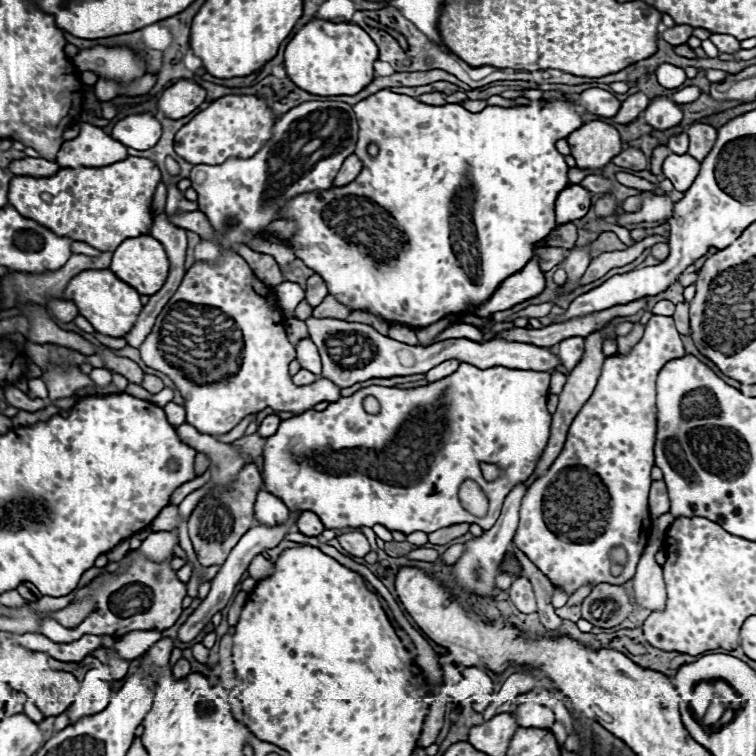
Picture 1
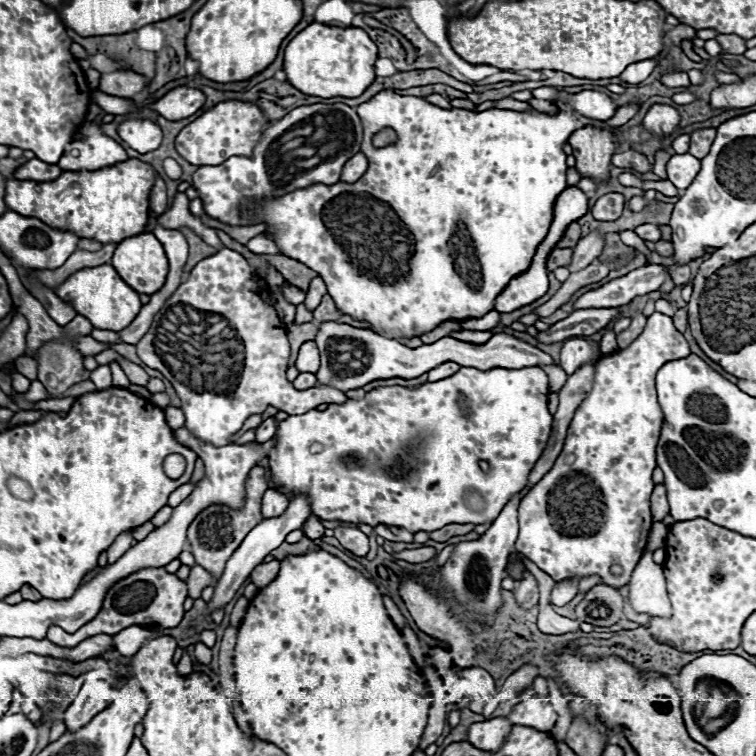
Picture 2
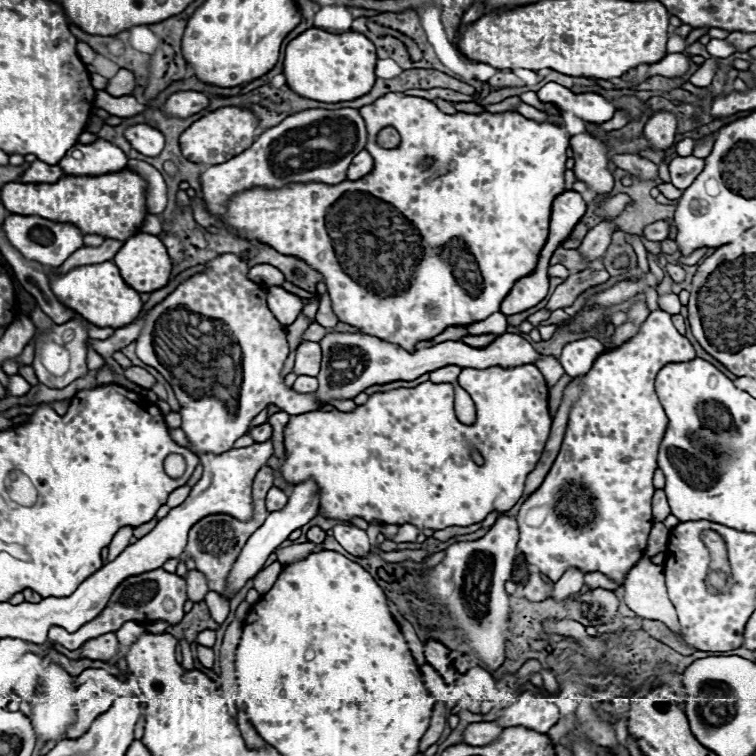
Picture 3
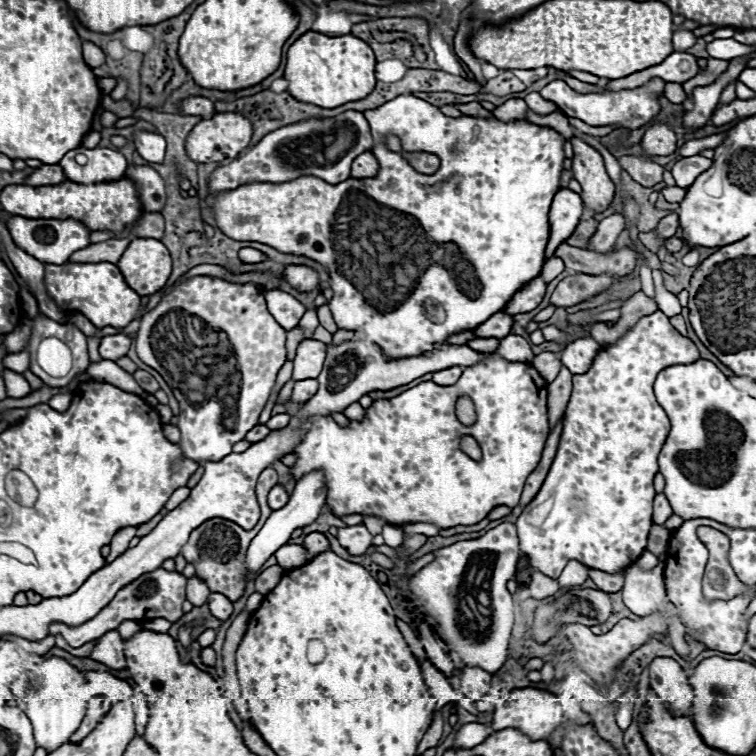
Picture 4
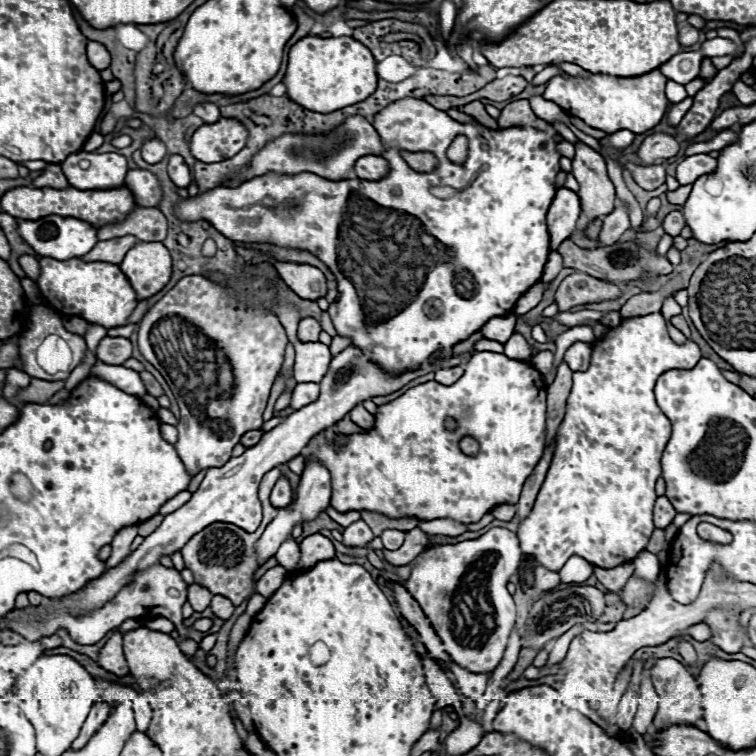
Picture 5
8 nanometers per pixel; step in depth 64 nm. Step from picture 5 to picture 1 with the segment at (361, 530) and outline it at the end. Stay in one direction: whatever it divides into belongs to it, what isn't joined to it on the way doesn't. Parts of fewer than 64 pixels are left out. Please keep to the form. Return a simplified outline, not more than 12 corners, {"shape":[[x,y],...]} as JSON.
{"shape":[[358,530],[338,532],[342,548],[358,558],[370,552],[368,538]]}

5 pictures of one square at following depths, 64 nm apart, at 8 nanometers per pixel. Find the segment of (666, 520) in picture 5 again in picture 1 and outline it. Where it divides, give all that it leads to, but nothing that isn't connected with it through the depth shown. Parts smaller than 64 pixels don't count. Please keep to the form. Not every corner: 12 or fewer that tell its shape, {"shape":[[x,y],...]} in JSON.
{"shape":[[652,482],[650,516],[656,520],[670,510],[666,484]]}

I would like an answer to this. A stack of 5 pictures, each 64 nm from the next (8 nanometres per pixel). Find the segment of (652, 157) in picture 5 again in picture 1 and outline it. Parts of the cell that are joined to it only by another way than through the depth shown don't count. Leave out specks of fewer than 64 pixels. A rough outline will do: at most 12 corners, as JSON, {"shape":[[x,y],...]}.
{"shape":[[658,96],[644,120],[654,130],[680,124],[682,110],[672,98]]}

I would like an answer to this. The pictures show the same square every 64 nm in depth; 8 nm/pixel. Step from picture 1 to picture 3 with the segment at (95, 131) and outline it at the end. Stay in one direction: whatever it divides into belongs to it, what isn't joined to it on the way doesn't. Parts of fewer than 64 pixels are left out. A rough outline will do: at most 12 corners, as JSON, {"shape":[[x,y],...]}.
{"shape":[[106,140],[76,144],[60,160],[64,174],[98,176],[126,168],[126,154]]}

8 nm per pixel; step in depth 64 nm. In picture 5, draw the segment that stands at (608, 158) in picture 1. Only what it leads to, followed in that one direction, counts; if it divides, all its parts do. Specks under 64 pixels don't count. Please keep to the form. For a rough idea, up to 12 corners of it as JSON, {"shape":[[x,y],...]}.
{"shape":[[578,142],[572,174],[588,222],[614,210],[606,160]]}

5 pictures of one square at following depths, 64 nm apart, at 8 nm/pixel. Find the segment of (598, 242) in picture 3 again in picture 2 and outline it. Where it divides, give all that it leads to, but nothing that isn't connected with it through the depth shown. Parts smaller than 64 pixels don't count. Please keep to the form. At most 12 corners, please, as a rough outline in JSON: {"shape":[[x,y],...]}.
{"shape":[[590,232],[574,248],[568,270],[578,272],[604,250],[604,234]]}

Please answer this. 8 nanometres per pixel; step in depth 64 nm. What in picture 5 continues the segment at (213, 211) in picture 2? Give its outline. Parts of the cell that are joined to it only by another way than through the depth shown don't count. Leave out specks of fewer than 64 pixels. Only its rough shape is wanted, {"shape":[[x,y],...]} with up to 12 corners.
{"shape":[[362,116],[322,136],[284,134],[254,156],[246,178],[312,172],[344,180],[382,138]]}

